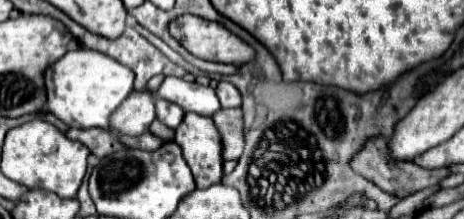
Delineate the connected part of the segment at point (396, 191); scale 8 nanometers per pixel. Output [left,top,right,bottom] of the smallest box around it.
[350,137,448,199]

